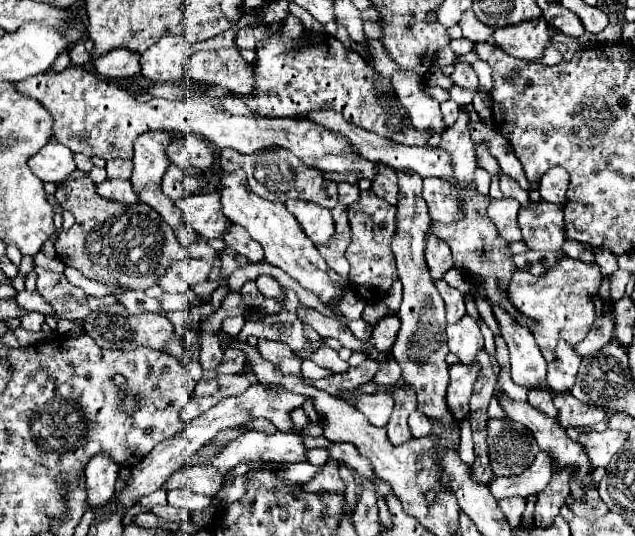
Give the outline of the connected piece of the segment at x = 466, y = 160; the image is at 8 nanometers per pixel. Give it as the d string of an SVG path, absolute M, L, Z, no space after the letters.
M460 107L458 121L444 131L442 141L440 141L440 147L452 155L456 185L466 185L466 183L474 185L476 155L474 155L474 143L470 139L468 123L470 123L470 117L464 111L464 107Z

